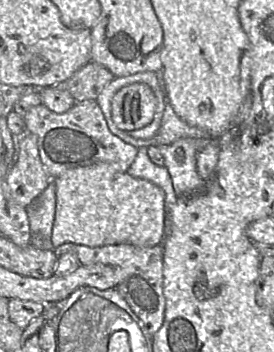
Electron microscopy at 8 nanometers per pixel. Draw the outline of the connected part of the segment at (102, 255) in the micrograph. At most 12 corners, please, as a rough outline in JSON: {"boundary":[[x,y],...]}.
{"boundary":[[64,243],[84,266],[115,268],[116,289],[149,334],[161,328],[163,247]]}

